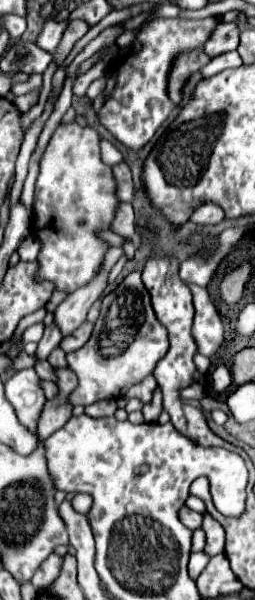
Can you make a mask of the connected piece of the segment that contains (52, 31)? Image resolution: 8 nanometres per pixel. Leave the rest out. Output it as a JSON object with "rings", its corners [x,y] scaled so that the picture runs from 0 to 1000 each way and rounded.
{"rings":[[[196,28],[196,32],[173,38],[173,45],[165,45],[165,52],[157,52],[149,65],[141,65],[141,75],[157,75],[165,82],[212,88],[220,78],[227,78],[227,72],[235,72],[235,65],[243,65],[243,55],[251,55],[259,42],[267,42],[267,35],[220,38],[220,35]]]}

